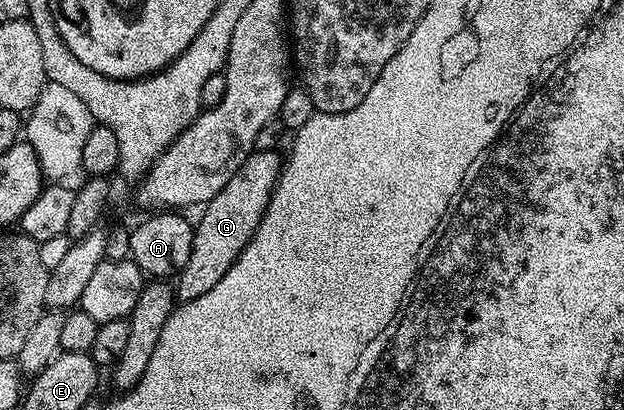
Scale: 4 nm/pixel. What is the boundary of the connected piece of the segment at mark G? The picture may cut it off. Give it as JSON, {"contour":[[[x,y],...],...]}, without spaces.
{"contour":[[[255,150],[244,160],[244,164],[240,164],[240,168],[236,168],[236,176],[232,176],[232,180],[228,180],[228,184],[224,184],[224,188],[216,192],[212,201],[201,207],[202,215],[196,218],[192,236],[192,252],[188,256],[188,264],[184,264],[184,268],[176,275],[176,298],[179,303],[191,302],[196,300],[196,296],[204,296],[204,292],[210,291],[224,277],[224,272],[232,268],[232,264],[238,259],[240,252],[244,252],[256,228],[262,223],[262,217],[266,214],[283,165],[284,158],[278,150]]]}

